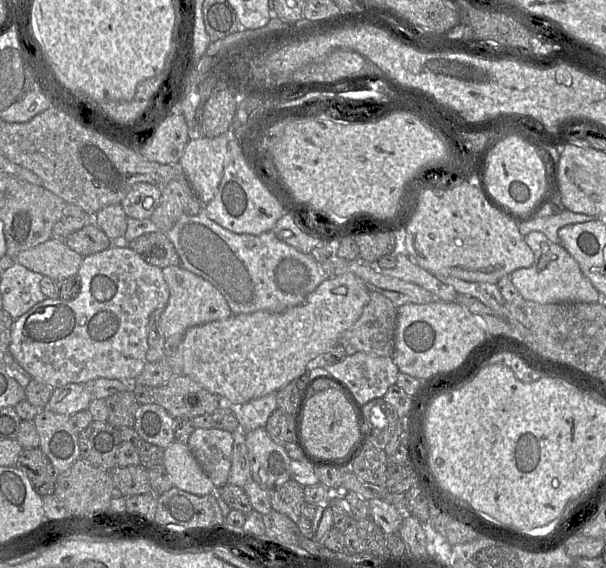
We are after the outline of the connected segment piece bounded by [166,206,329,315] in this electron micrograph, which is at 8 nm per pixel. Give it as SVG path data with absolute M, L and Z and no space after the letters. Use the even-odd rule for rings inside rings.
M204 206L199 214L194 216L181 217L176 224L166 233L167 238L173 244L177 254L180 258L180 265L192 273L202 277L210 282L226 299L233 315L253 313L256 311L268 311L274 313L280 313L290 309L292 307L303 304L307 297L326 279L328 274L322 268L321 263L318 263L310 254L303 254L297 251L292 246L279 240L272 231L267 231L259 235L251 234L236 234L231 232L214 221L210 220L206 214Z

